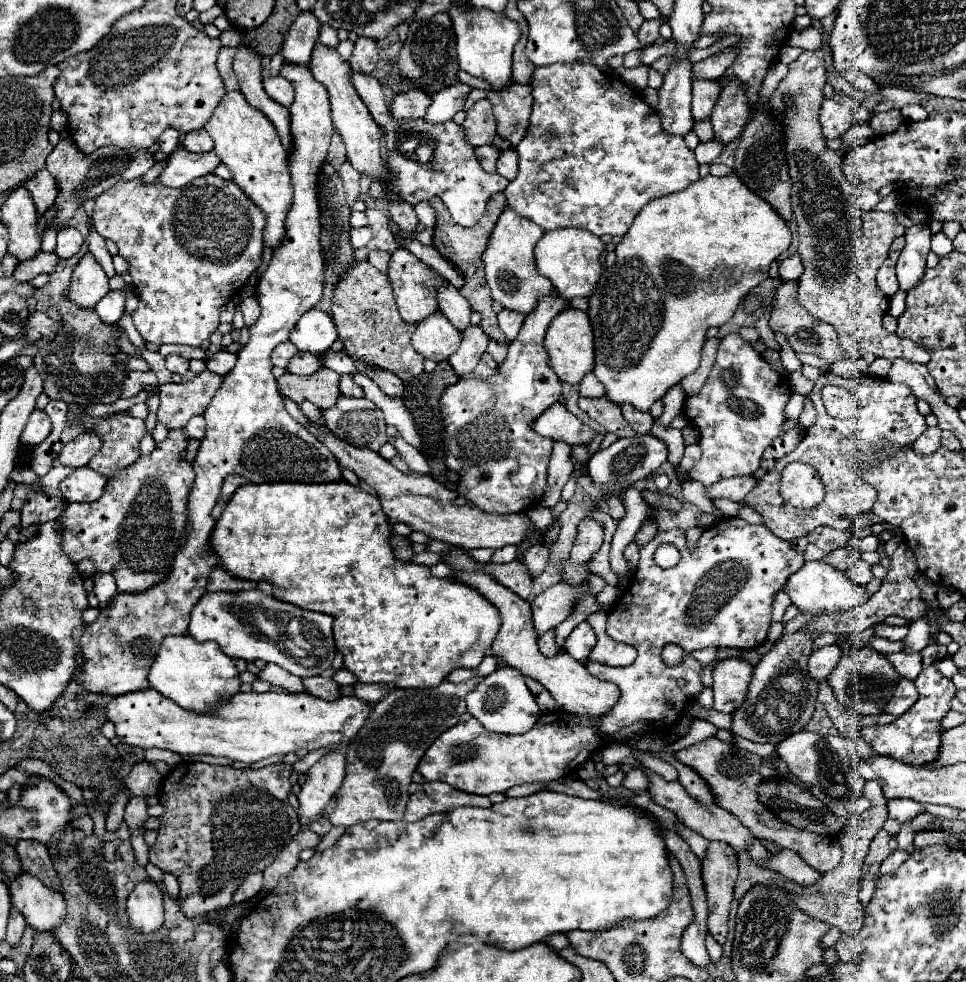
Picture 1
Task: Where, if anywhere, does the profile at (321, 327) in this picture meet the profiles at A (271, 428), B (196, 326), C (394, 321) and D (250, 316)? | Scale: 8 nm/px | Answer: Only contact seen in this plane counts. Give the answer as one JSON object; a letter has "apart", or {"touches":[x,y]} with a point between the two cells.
{"A":{"touches":[298,320]},"B":"apart","C":{"touches":[334,325]},"D":"apart"}

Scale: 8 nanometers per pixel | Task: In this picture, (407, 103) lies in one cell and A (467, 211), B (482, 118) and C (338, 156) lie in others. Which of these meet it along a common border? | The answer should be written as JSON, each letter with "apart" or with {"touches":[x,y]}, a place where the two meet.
{"A":{"touches":[401,117]},"B":"apart","C":"apart"}

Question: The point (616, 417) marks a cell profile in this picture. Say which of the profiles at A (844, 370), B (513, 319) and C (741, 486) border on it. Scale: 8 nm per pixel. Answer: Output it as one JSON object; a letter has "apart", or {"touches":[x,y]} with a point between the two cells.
{"A":"apart","B":"apart","C":"apart"}

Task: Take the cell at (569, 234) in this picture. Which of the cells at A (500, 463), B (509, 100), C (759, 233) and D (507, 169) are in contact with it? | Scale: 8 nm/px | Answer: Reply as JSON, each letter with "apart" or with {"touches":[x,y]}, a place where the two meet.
{"A":{"touches":[561,294]},"B":"apart","C":{"touches":[596,283]},"D":"apart"}

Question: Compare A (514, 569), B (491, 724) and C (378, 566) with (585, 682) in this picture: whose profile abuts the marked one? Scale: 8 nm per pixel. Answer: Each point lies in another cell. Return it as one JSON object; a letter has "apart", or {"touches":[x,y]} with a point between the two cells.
{"A":{"touches":[501,584]},"B":{"touches":[516,669]},"C":{"touches":[488,601]}}

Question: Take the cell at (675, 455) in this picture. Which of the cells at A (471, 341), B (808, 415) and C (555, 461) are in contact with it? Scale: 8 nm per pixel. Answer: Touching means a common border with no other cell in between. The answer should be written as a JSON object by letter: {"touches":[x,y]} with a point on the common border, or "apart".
{"A":"apart","B":"apart","C":"apart"}

